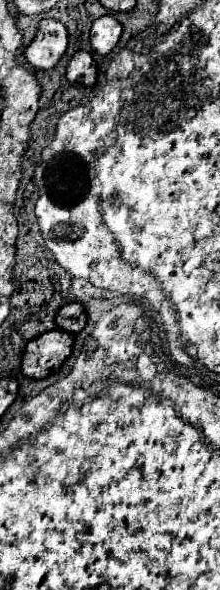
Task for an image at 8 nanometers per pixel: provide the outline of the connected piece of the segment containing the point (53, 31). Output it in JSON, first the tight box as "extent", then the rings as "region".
{"extent":[24,18,68,68],"region":[[[44,18],[38,26],[38,34],[32,44],[24,50],[26,60],[34,68],[54,68],[68,50],[68,32],[66,26],[58,20]]]}

